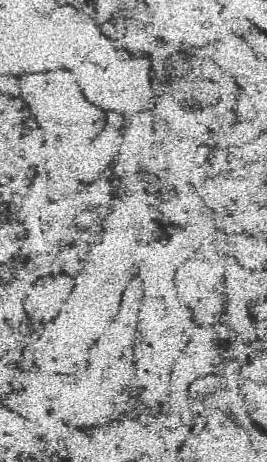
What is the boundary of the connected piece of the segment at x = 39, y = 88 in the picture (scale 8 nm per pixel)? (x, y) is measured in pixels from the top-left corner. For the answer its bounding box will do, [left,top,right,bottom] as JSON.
[19,69,105,151]

